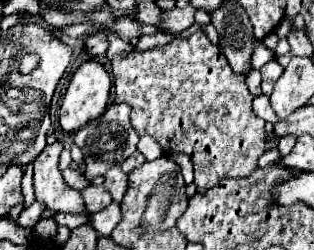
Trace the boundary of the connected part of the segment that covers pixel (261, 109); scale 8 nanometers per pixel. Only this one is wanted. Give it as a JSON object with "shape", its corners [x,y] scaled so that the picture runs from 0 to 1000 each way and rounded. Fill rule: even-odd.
{"shape":[[[834,376],[834,384],[815,384],[815,392],[803,400],[803,424],[809,424],[809,456],[822,456],[834,480],[866,488],[866,496],[885,488],[873,440],[860,432],[860,392],[854,392],[854,384],[841,384],[841,376]]]}

